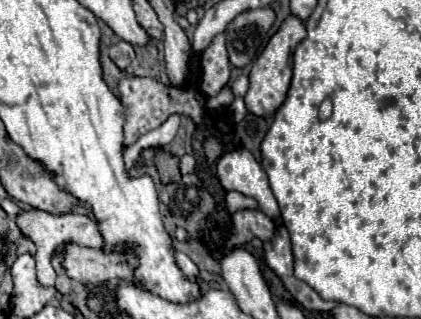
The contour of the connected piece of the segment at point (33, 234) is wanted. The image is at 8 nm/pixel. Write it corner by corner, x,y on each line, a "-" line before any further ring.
24,210
22,214
16,216
16,224
38,248
38,252
36,252
36,270
38,270
38,278
40,278
42,286
54,286
55,284
56,273
50,259
54,254
54,250
62,242
72,240
72,242
84,244
88,248
104,248
104,238
102,238
102,232
98,228
98,222
92,216
82,214
82,210
74,210
72,214
66,214
66,216
54,216
54,214
48,214
44,210

